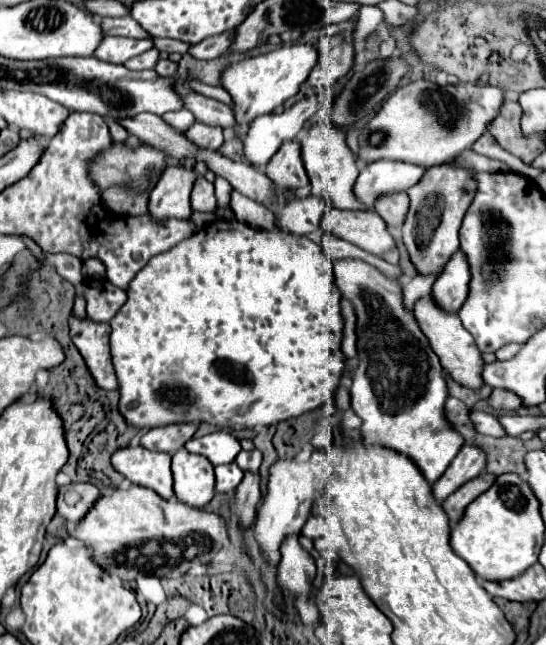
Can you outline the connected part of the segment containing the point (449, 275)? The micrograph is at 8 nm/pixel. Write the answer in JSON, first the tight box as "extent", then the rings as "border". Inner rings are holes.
{"extent":[431,251,469,313],"border":[[[457,251],[451,261],[445,265],[443,273],[437,277],[433,289],[431,289],[431,299],[439,309],[447,313],[457,313],[463,301],[467,299],[469,291],[469,265],[465,261],[465,255]]]}

